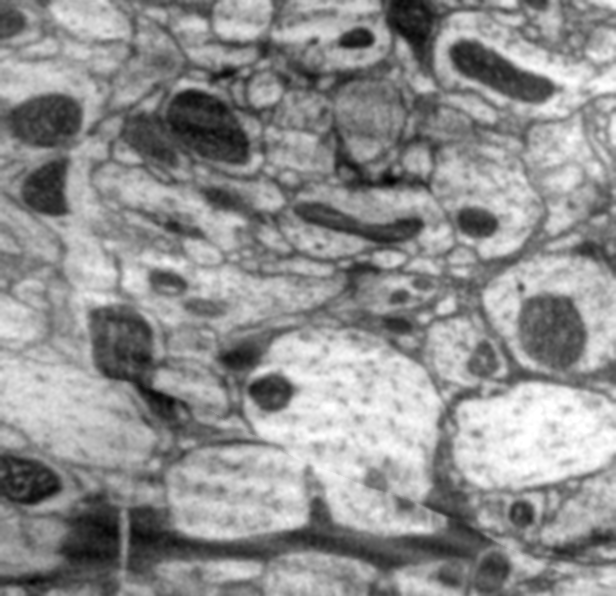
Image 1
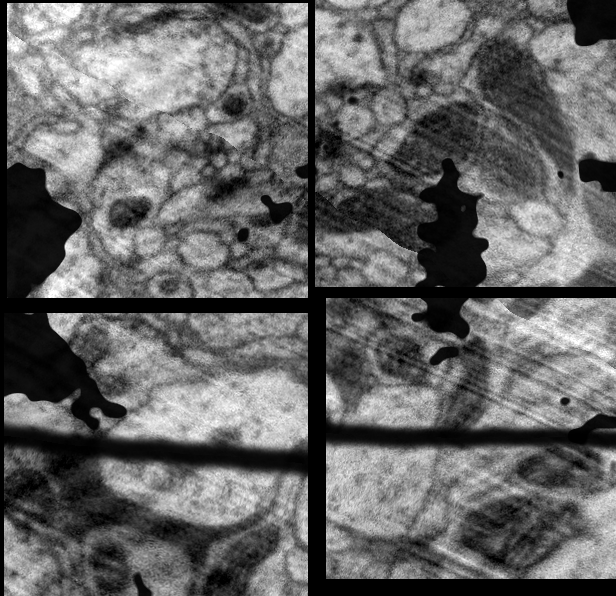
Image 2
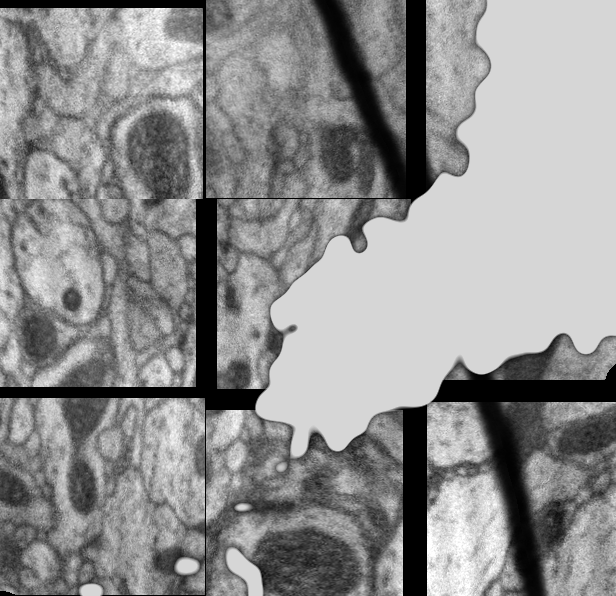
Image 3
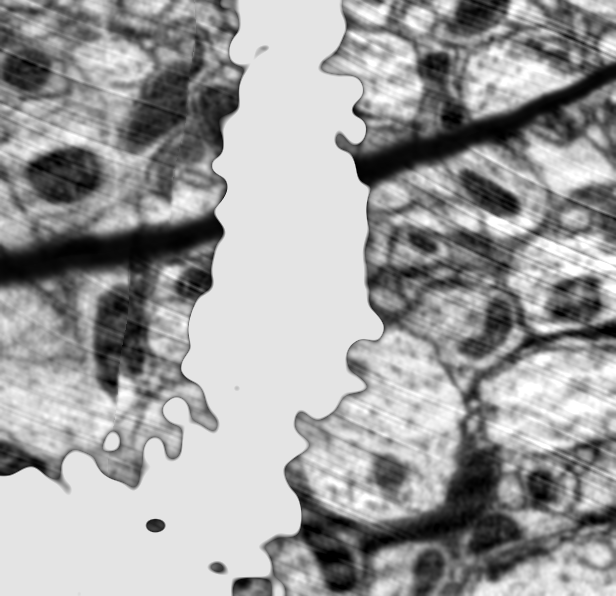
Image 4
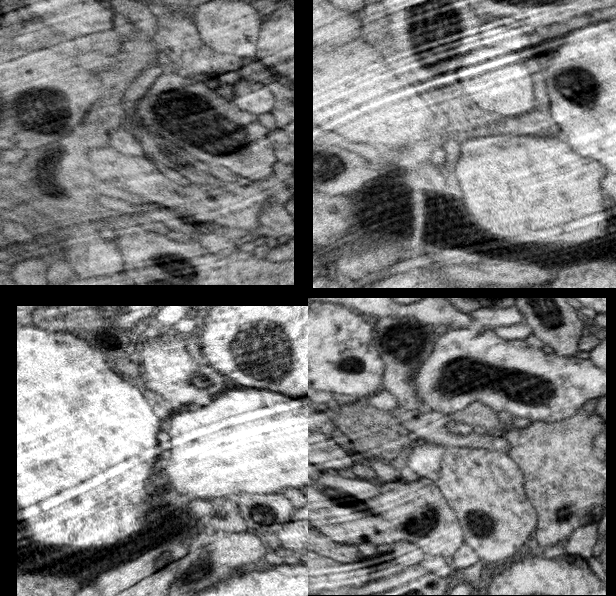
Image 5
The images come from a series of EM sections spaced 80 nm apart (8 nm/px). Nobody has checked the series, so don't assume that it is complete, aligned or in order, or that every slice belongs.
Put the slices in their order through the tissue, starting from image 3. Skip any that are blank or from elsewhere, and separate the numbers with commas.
3, 5, 1, 4, 2

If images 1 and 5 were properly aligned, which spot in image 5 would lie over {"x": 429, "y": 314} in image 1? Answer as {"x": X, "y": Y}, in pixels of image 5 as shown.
{"x": 144, "y": 331}

